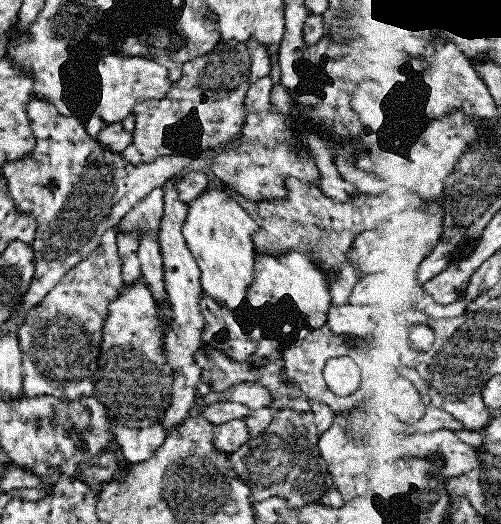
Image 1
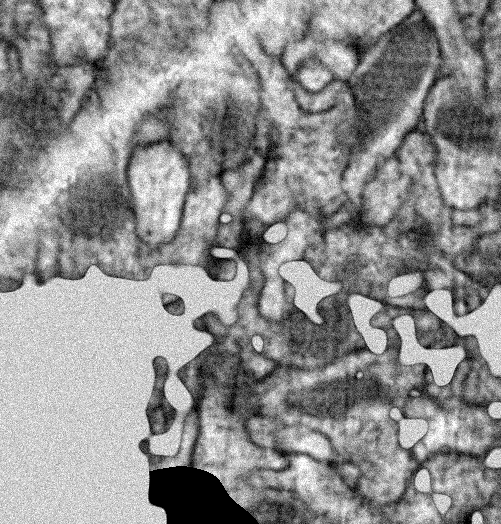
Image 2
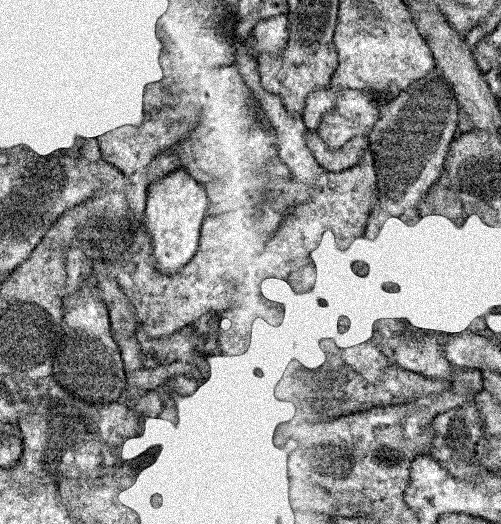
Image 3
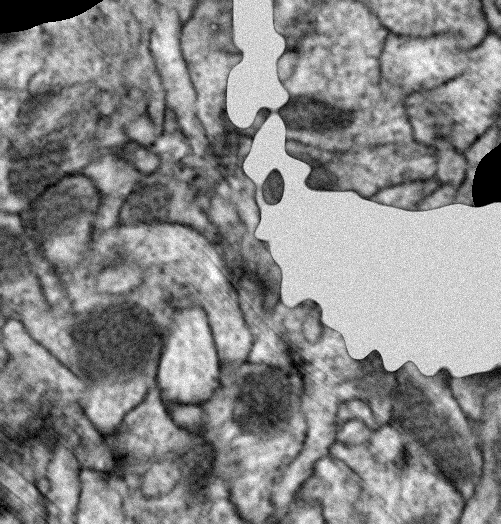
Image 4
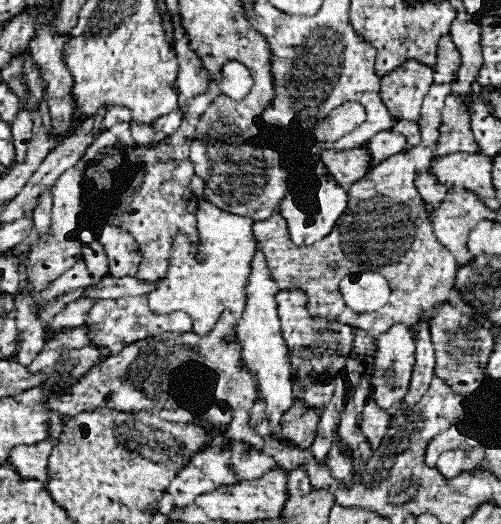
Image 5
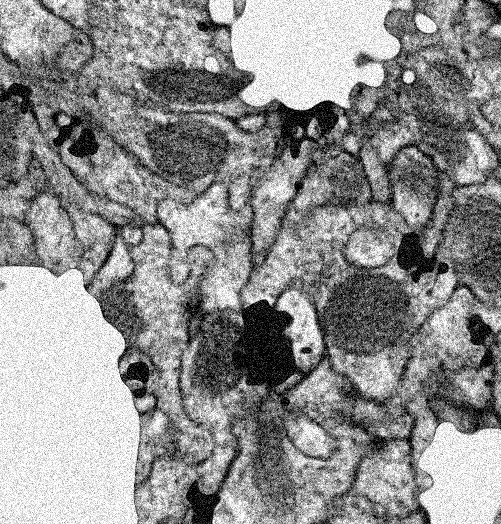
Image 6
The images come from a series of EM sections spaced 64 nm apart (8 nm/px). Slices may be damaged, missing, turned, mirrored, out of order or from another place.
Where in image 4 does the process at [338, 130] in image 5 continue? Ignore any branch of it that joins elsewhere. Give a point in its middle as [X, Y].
[159, 480]

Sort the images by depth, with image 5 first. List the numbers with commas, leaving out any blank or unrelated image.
5, 6, 4, 2, 3, 1

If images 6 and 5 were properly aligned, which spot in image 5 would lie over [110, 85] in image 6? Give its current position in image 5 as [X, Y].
[82, 406]

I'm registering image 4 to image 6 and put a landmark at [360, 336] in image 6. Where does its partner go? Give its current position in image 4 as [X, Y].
[120, 366]

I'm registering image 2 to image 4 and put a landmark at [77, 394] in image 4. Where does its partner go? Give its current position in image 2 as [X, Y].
[65, 144]

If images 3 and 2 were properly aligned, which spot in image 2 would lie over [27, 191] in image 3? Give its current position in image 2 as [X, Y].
[23, 145]

